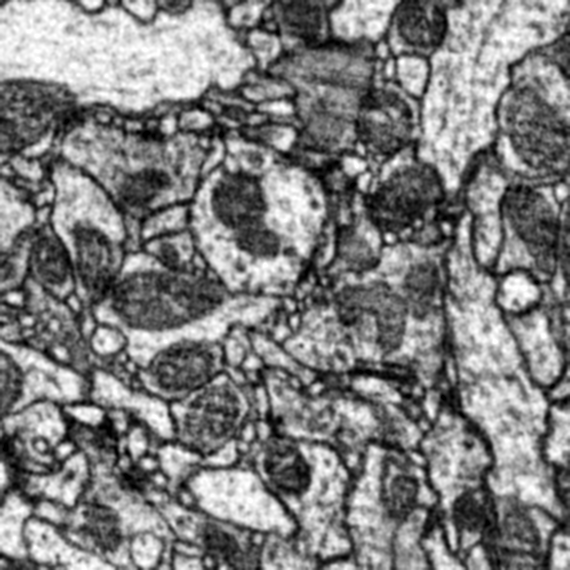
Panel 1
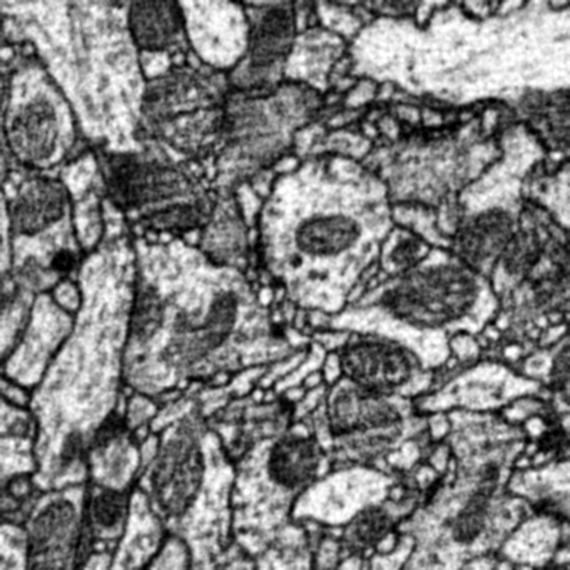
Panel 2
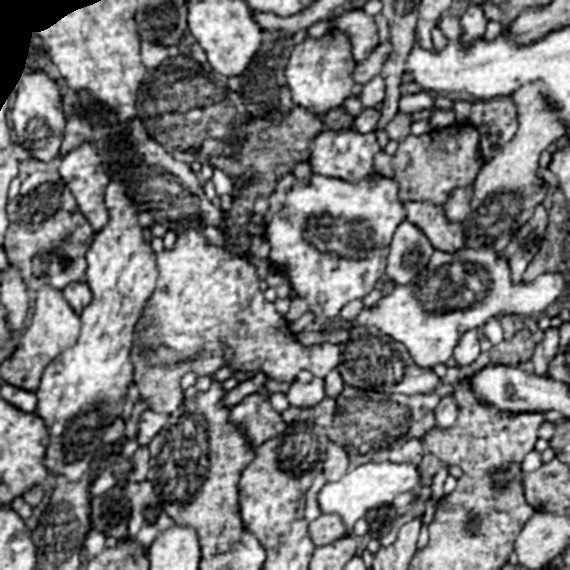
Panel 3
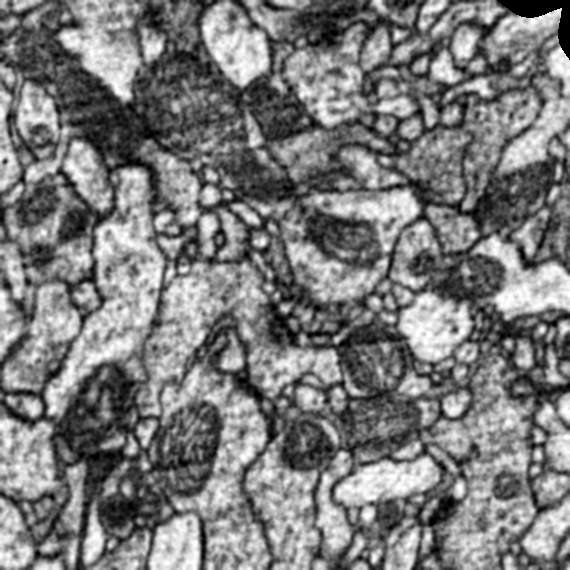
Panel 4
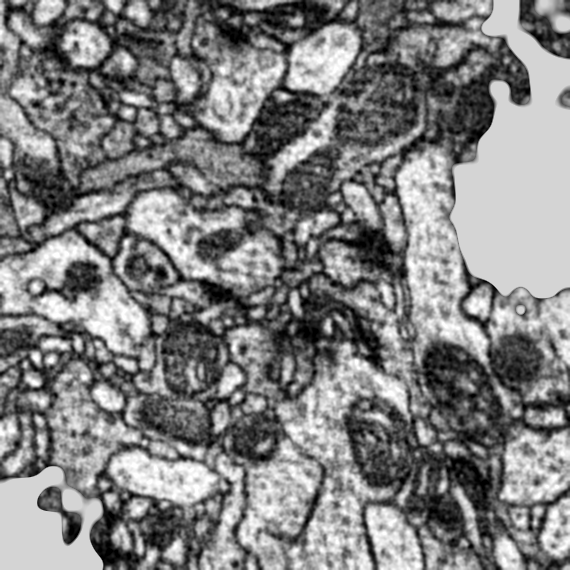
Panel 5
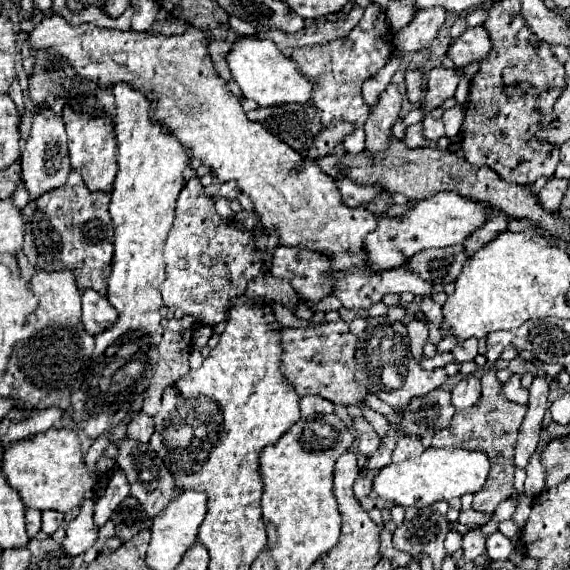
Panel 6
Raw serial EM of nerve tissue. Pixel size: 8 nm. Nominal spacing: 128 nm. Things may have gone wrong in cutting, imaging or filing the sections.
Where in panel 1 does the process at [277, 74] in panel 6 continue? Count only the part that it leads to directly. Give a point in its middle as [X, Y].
[364, 15]

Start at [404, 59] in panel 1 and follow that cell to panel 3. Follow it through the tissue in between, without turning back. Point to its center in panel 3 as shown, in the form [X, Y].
[152, 54]

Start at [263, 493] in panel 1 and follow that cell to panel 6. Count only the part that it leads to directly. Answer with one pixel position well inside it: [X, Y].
[436, 475]

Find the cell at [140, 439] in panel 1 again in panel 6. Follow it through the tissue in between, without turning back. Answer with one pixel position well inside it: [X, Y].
[466, 393]

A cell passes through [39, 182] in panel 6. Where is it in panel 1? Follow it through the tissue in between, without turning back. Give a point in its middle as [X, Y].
[538, 117]

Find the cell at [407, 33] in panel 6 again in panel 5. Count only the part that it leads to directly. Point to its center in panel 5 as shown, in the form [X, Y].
[136, 11]

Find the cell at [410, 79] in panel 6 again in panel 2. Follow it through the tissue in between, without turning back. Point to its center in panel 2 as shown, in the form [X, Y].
[364, 93]

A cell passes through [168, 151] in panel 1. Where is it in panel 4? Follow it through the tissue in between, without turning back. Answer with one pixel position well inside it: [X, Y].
[436, 160]

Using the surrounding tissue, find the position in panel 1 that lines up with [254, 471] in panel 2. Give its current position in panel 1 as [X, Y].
[315, 471]

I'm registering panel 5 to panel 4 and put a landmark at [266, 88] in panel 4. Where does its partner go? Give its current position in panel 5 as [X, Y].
[303, 88]

